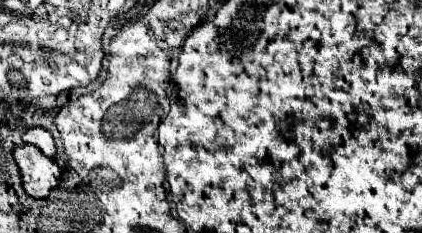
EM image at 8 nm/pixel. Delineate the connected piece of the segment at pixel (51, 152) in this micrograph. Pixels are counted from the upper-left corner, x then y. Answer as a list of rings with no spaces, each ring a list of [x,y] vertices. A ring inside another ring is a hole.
[[[41,126],[37,128],[29,128],[25,134],[23,134],[23,142],[31,142],[31,144],[35,144],[35,146],[41,146],[41,150],[47,150],[47,156],[49,158],[55,158],[55,152],[57,152],[57,148],[55,148],[55,144],[53,144],[53,136],[49,136],[49,132],[45,132],[45,134],[31,134],[31,132],[45,132]]]

